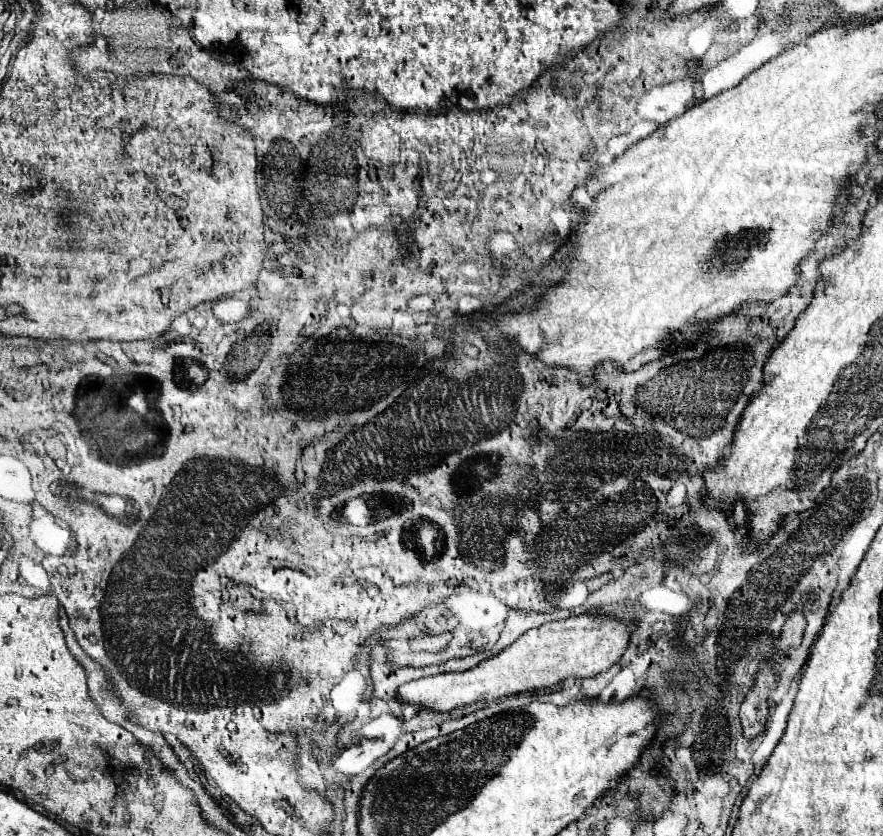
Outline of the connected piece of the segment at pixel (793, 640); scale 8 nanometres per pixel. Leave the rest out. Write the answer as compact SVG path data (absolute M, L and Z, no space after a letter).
M802 601L798 605L798 609L788 617L786 625L784 625L784 631L782 631L782 639L778 641L778 647L780 649L786 649L786 647L798 647L800 645L800 637L802 637L802 631L806 627L806 621L804 621L804 615L802 615L802 609L804 609L804 603Z

